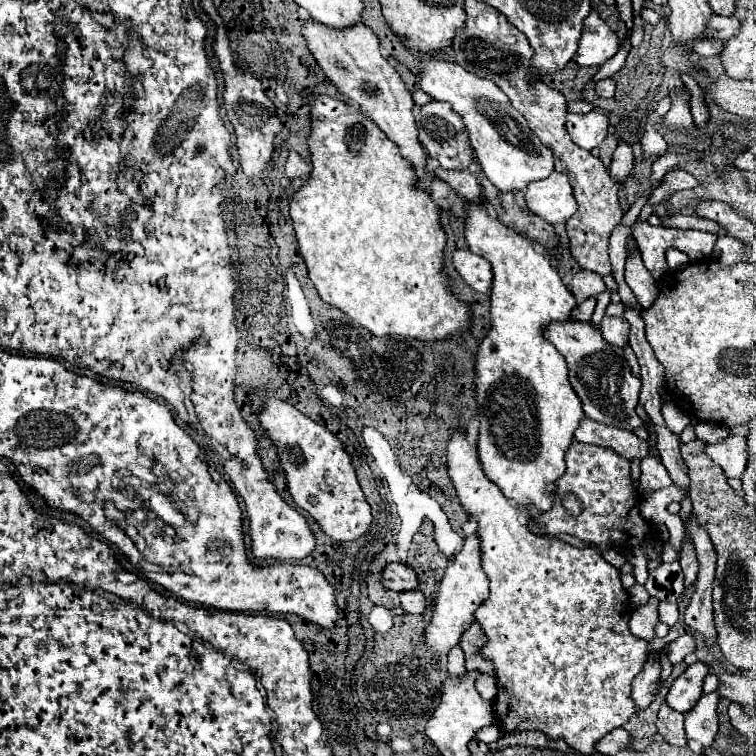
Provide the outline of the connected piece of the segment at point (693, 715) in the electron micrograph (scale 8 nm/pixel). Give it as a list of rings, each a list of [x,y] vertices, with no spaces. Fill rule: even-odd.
[[[702,694],[694,709],[684,713],[686,737],[698,741],[702,747],[712,747],[718,733],[718,695]]]

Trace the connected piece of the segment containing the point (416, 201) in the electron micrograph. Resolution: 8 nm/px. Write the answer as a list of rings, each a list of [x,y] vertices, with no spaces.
[[[318,95],[310,119],[312,173],[290,199],[290,219],[318,295],[378,337],[400,335],[430,343],[466,331],[470,325],[466,303],[450,293],[442,271],[446,235],[440,225],[440,209],[430,195],[412,187],[414,171],[410,163],[400,157],[398,147],[368,117],[340,99]]]

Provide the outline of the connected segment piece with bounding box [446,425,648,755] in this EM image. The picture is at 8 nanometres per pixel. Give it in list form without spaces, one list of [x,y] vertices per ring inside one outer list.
[[[458,425],[456,429],[452,429],[450,441],[446,445],[446,465],[448,465],[448,477],[452,479],[452,485],[458,493],[458,499],[462,503],[462,509],[466,511],[466,515],[470,519],[478,521],[478,539],[480,539],[480,551],[482,551],[482,567],[486,571],[486,575],[490,577],[490,597],[488,601],[484,601],[484,605],[476,611],[476,621],[482,625],[484,633],[488,635],[488,645],[482,647],[482,655],[486,659],[490,659],[496,667],[496,687],[498,687],[498,695],[496,695],[496,707],[498,707],[498,725],[502,725],[502,729],[506,731],[516,731],[516,727],[520,731],[524,731],[528,725],[534,725],[536,729],[542,729],[550,739],[564,739],[572,749],[582,751],[584,755],[592,755],[594,751],[594,743],[598,739],[602,739],[608,731],[622,727],[630,717],[634,717],[638,711],[632,703],[630,695],[630,681],[642,671],[644,661],[646,661],[646,653],[648,653],[648,643],[634,639],[634,635],[628,629],[628,621],[630,621],[630,597],[628,591],[622,587],[620,581],[620,571],[616,567],[612,567],[610,563],[604,561],[602,553],[598,549],[586,547],[586,549],[576,549],[564,541],[558,541],[554,537],[536,537],[532,535],[524,523],[520,523],[520,509],[514,503],[508,503],[508,499],[504,497],[504,493],[498,489],[498,485],[494,485],[480,463],[478,451],[476,447],[472,447],[466,439],[466,427]]]

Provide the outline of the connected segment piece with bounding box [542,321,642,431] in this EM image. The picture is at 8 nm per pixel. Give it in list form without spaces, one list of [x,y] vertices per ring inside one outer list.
[[[554,321],[546,325],[542,335],[548,337],[548,341],[566,359],[570,385],[574,387],[574,393],[578,393],[586,417],[600,421],[604,425],[614,425],[630,431],[642,427],[642,419],[634,411],[642,383],[630,373],[630,367],[620,347],[606,343],[602,339],[602,331],[592,327],[592,323]]]

